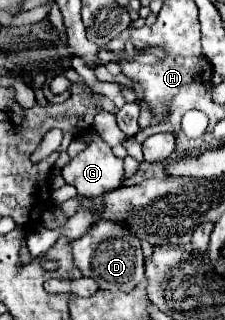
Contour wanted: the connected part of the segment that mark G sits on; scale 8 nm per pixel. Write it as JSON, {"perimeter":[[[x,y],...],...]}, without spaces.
{"perimeter":[[[97,137],[85,151],[71,159],[61,175],[67,185],[73,185],[81,197],[99,197],[123,185],[123,159],[115,157],[111,147]]]}

